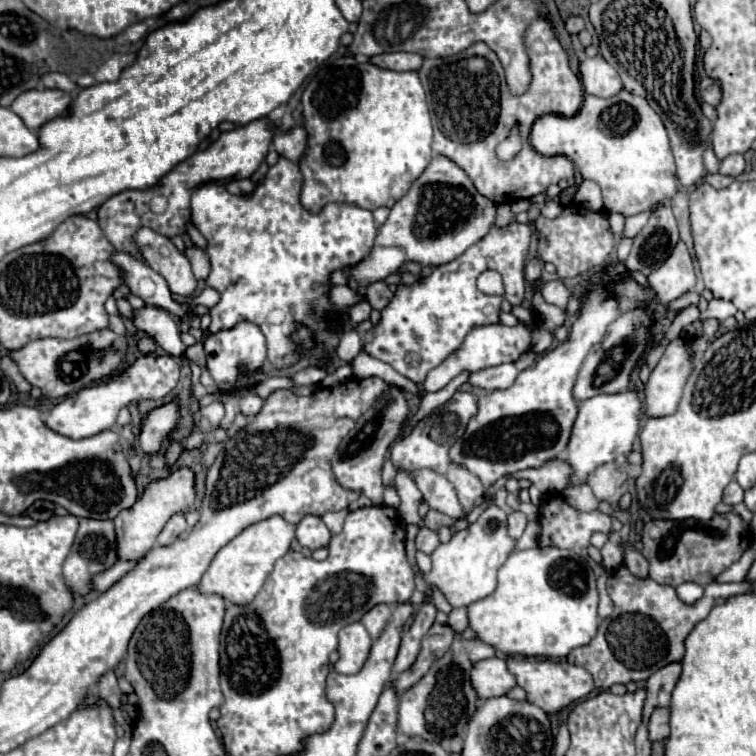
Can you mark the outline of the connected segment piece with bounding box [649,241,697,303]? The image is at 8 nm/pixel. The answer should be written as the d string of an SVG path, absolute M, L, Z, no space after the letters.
M683 241L677 243L677 247L673 249L673 253L665 261L665 265L649 275L651 293L661 303L669 303L673 299L685 295L687 291L691 291L695 287L695 281L697 281L697 277L695 277L693 261L691 261L691 255Z

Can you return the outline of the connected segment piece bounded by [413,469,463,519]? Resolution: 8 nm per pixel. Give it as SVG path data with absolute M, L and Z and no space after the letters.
M421 469L421 471L413 473L413 479L415 479L417 487L421 489L421 493L425 497L425 503L431 509L447 513L447 515L451 515L455 519L463 515L463 511L459 507L459 501L457 501L457 493L455 493L453 485L445 477L437 475L435 471Z

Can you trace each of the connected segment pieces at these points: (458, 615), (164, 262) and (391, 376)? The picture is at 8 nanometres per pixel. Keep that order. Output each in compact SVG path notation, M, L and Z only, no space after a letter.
M459 607L459 609L451 609L451 613L449 613L449 621L447 621L457 633L461 633L461 631L465 631L467 627L469 627L469 621L467 621L467 611L463 609L463 607Z
M143 227L135 235L135 243L139 245L147 265L167 281L173 293L179 293L179 295L195 293L197 279L193 277L191 263L185 255L181 255L175 249L175 245L167 237L155 233L153 229Z
M359 351L359 353L351 359L349 365L351 365L351 369L353 369L353 377L363 379L363 377L371 377L371 375L373 375L373 377L381 377L381 379L387 381L389 385L395 385L395 387L399 387L399 389L403 389L403 391L419 393L419 389L417 389L417 385L415 385L413 381L409 381L407 377L399 375L391 365L387 365L387 363L375 359L375 357L371 357L371 355L367 355L365 351Z

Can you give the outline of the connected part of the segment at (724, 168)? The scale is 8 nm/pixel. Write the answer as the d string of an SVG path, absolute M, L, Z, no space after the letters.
M729 155L727 159L721 161L719 173L721 175L729 175L729 177L739 177L745 171L745 159L743 155Z

